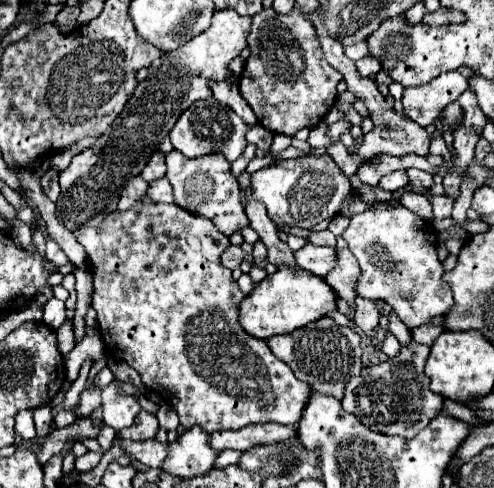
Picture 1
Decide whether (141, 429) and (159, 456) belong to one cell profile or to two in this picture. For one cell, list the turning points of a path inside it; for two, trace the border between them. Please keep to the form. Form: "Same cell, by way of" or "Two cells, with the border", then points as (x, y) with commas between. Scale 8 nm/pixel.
Two cells, with the border (122, 439), (133, 441), (145, 441), (155, 438)

